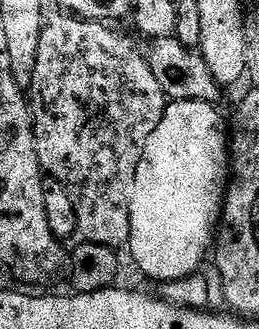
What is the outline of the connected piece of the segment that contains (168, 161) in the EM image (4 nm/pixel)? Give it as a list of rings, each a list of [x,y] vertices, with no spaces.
[[[169,100],[164,107],[162,115],[162,123],[158,123],[158,127],[154,131],[154,135],[150,135],[150,139],[144,148],[142,159],[138,163],[138,171],[134,175],[134,191],[130,195],[130,235],[126,246],[127,252],[132,252],[132,257],[136,260],[136,265],[155,283],[167,283],[169,281],[177,281],[183,277],[193,276],[197,272],[196,269],[204,261],[204,256],[209,256],[210,250],[214,245],[214,238],[218,233],[218,226],[222,221],[222,206],[226,196],[226,182],[230,177],[229,161],[230,161],[230,141],[226,136],[226,121],[220,118],[220,113],[216,110],[217,106],[210,101],[173,101]]]

